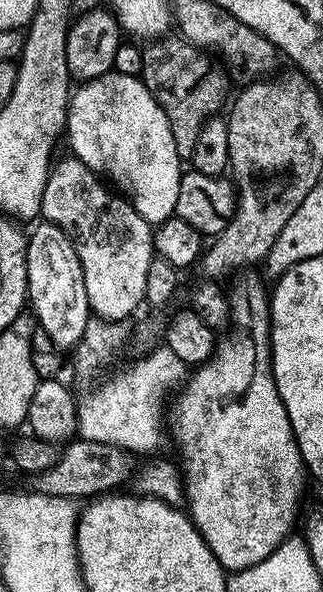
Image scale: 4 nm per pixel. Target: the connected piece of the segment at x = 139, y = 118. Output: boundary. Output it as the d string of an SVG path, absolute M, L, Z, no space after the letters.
M116 72L81 82L78 87L72 91L65 120L72 157L112 183L143 220L160 224L174 217L183 160L177 155L171 124L155 96L140 77Z

